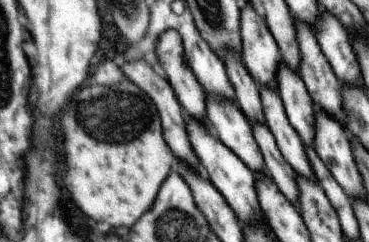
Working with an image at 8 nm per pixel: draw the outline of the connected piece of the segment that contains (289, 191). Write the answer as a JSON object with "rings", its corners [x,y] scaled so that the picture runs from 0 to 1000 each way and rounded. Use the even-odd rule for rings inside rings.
{"rings":[[[686,504],[680,521],[683,558],[691,566],[710,653],[715,657],[718,723],[729,727],[745,752],[748,777],[805,864],[808,781],[797,744],[799,707],[767,657],[724,512]]]}

